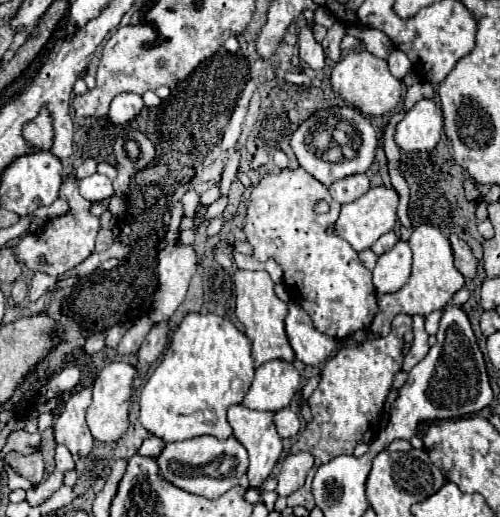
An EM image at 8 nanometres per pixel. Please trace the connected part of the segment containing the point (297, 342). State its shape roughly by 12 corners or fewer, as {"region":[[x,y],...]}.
{"region":[[289,303],[285,329],[305,365],[325,361],[337,345]]}

